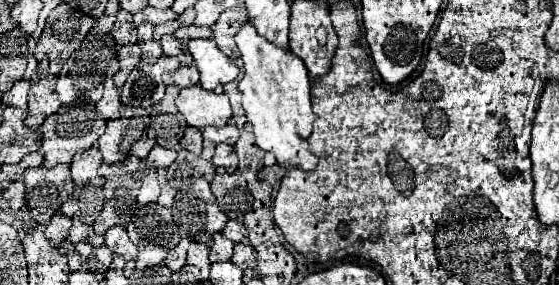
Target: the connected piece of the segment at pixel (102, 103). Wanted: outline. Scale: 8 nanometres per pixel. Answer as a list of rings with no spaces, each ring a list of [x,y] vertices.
[[[111,78],[105,80],[105,92],[103,92],[103,98],[101,98],[95,106],[97,106],[97,112],[99,112],[105,120],[119,118],[119,106],[121,106],[119,90],[113,86],[113,80],[111,80]]]

